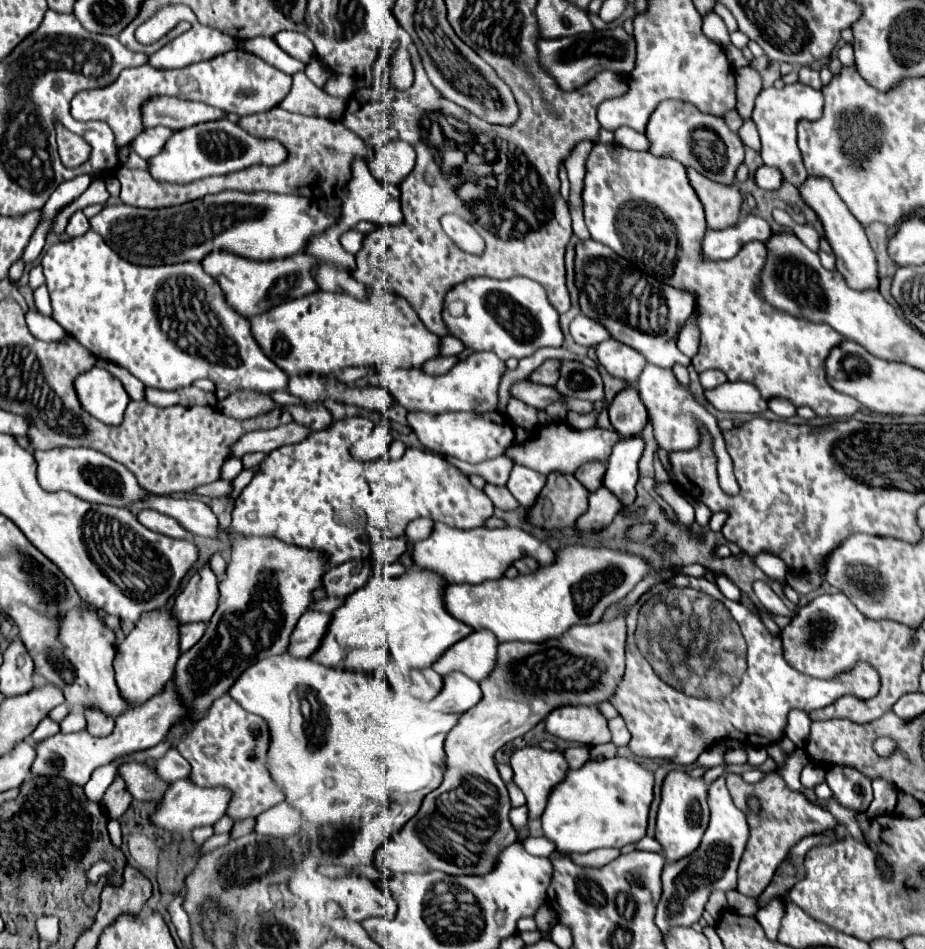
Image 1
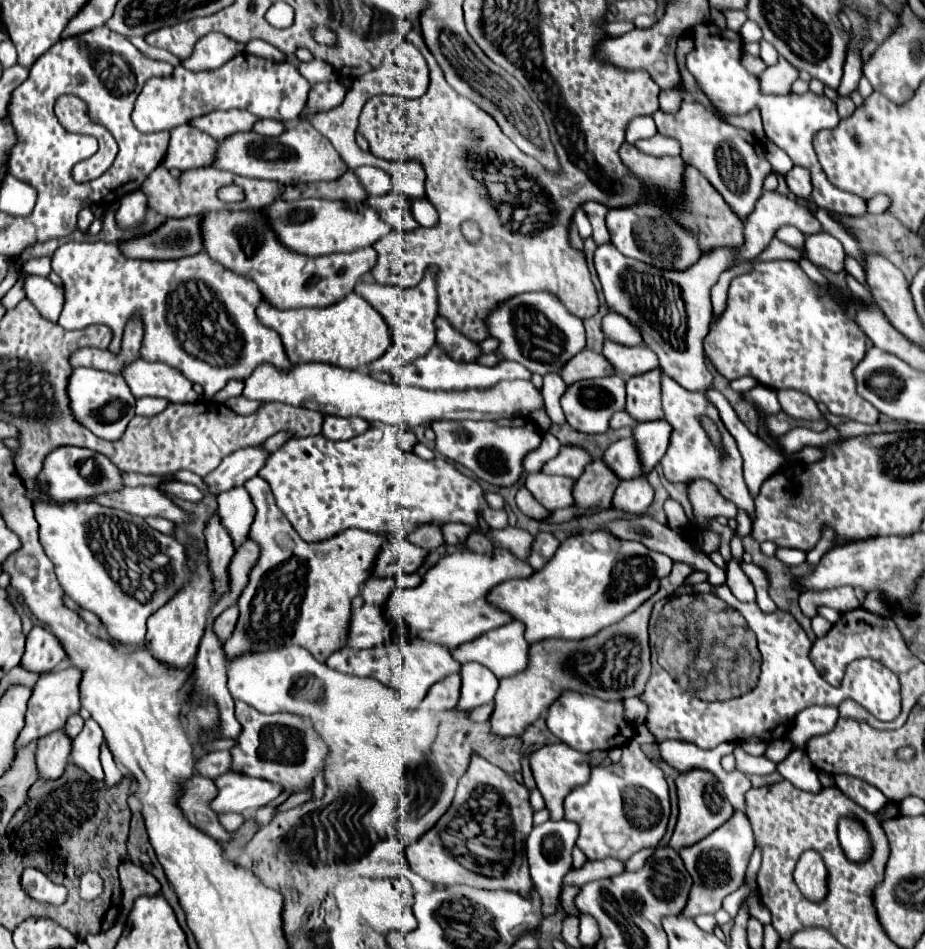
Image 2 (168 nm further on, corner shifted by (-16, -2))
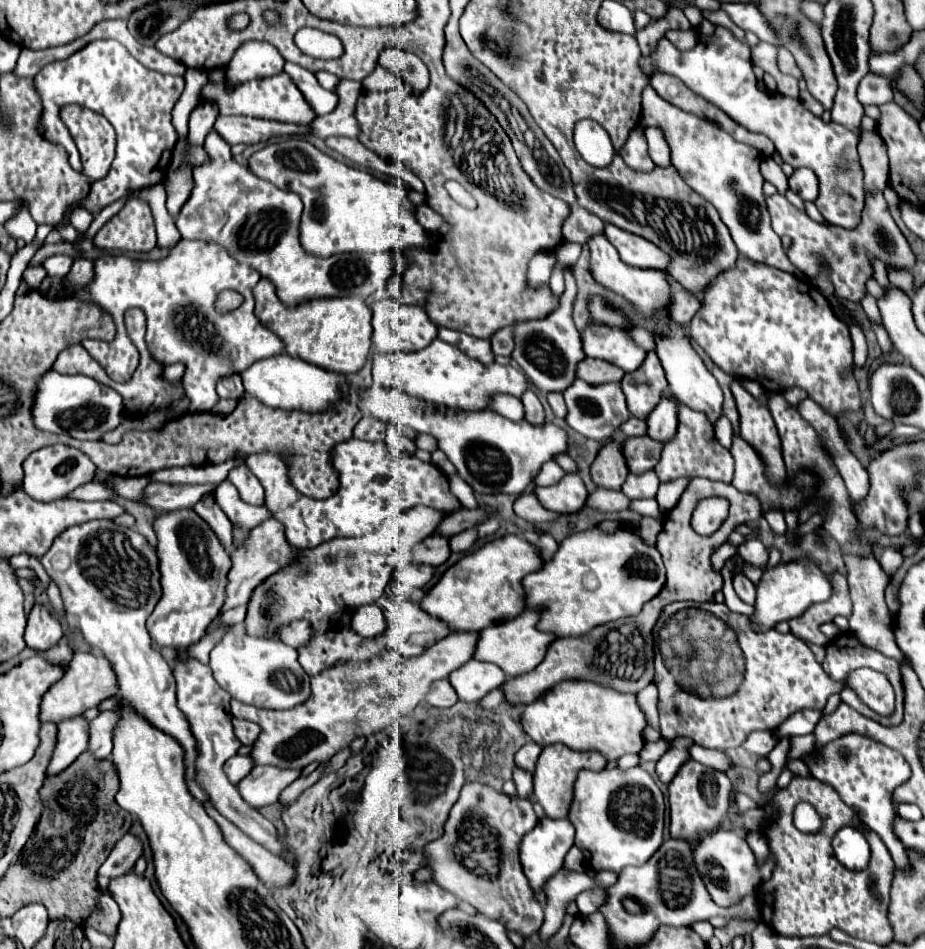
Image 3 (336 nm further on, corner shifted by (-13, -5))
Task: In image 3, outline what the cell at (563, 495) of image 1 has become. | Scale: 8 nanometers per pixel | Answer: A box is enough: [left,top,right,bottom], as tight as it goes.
[591,439,629,491]

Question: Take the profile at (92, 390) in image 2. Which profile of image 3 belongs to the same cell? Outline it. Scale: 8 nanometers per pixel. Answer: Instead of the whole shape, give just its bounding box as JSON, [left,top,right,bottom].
[33,371,123,441]

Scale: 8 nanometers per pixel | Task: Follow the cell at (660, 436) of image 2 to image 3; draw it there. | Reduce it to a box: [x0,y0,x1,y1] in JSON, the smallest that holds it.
[649,395,677,441]

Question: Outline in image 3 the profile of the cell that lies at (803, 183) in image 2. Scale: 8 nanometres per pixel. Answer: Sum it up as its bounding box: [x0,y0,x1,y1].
[789,169,819,201]

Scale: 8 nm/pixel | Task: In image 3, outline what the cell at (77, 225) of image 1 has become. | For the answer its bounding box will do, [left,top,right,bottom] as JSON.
[69,207,95,233]

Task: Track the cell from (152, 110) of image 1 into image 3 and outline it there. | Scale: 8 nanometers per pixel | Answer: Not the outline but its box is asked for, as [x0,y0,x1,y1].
[215,115,311,145]

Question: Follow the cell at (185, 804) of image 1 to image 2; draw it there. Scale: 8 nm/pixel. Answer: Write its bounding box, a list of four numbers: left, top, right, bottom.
[212,774,280,814]

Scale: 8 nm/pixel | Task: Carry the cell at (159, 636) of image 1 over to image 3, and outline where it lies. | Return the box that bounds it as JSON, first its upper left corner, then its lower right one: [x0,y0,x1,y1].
[147,509,231,649]

